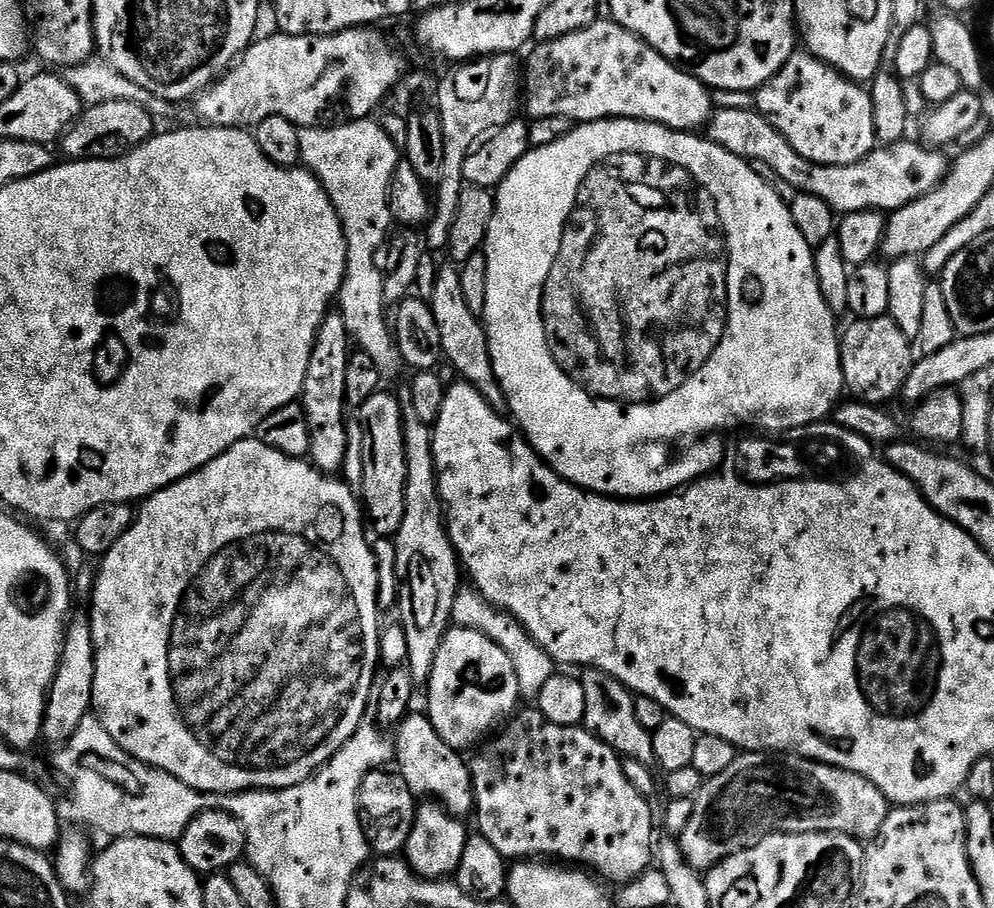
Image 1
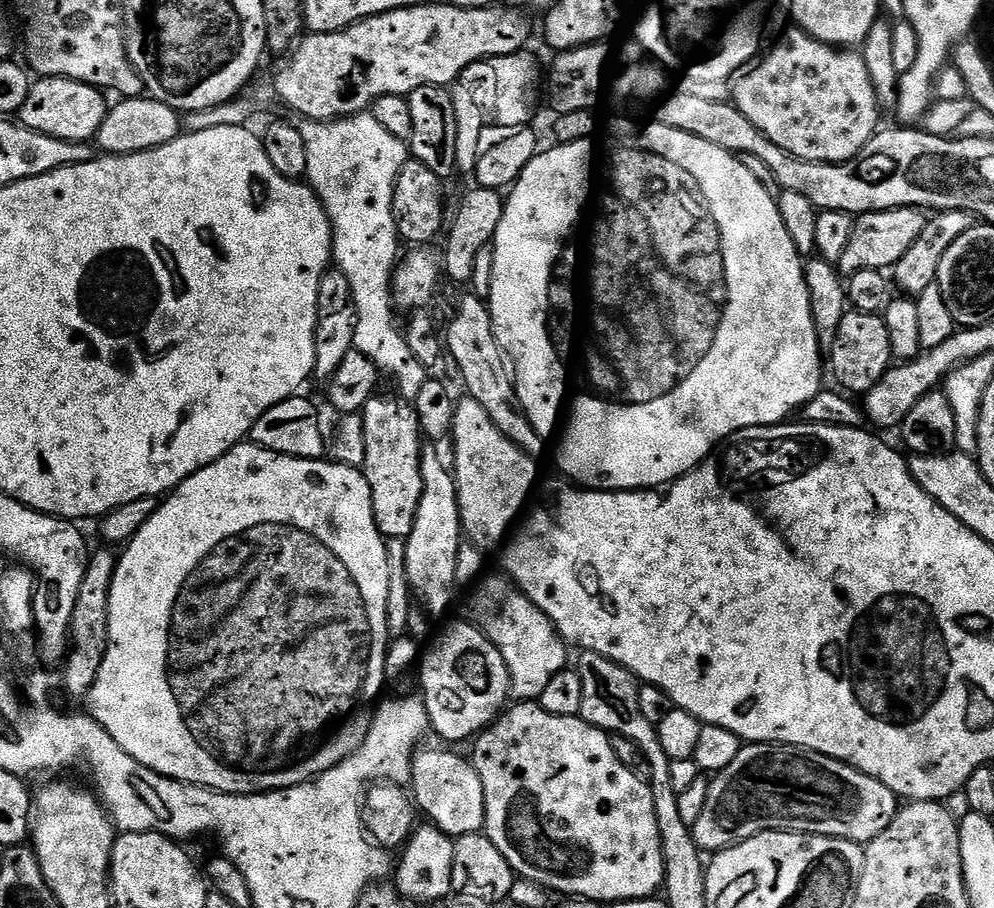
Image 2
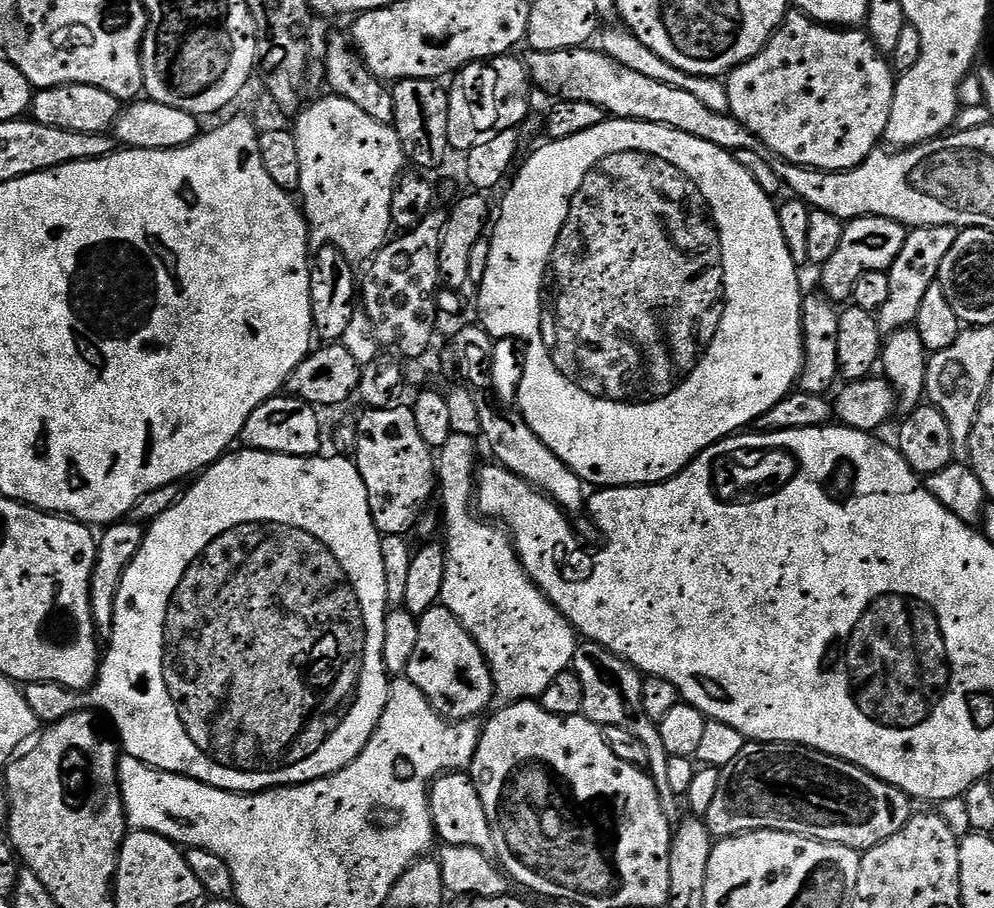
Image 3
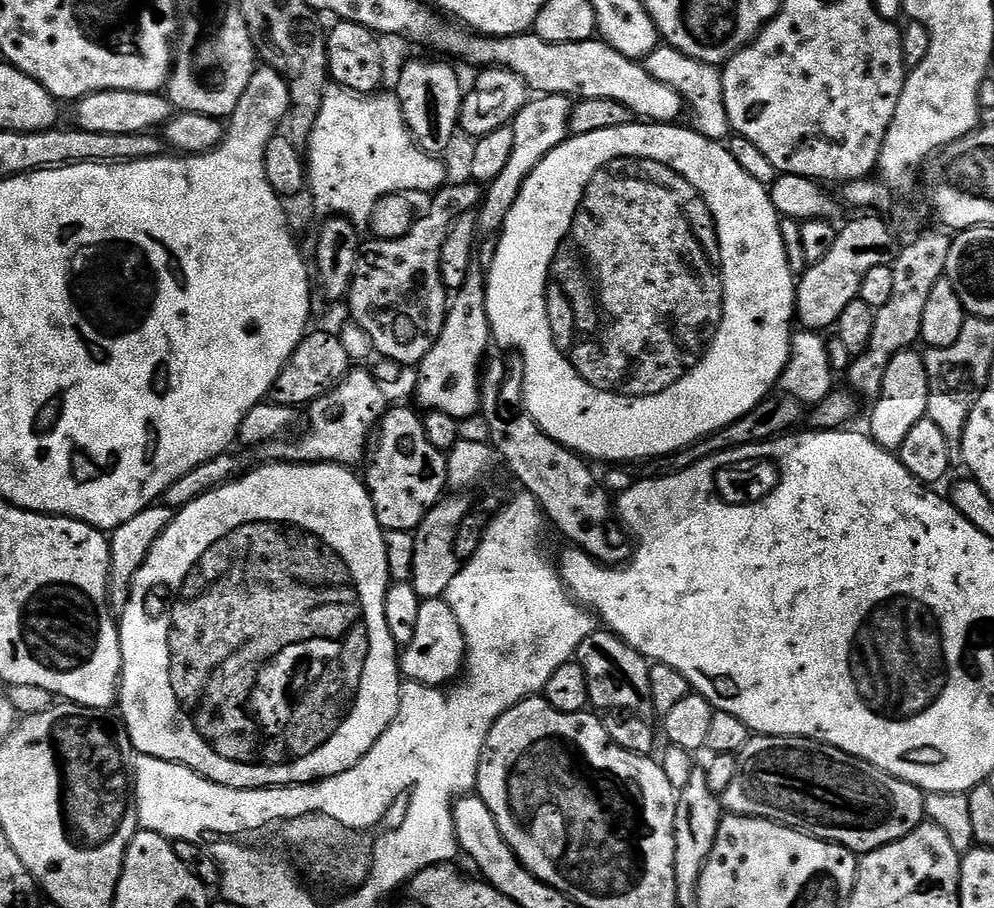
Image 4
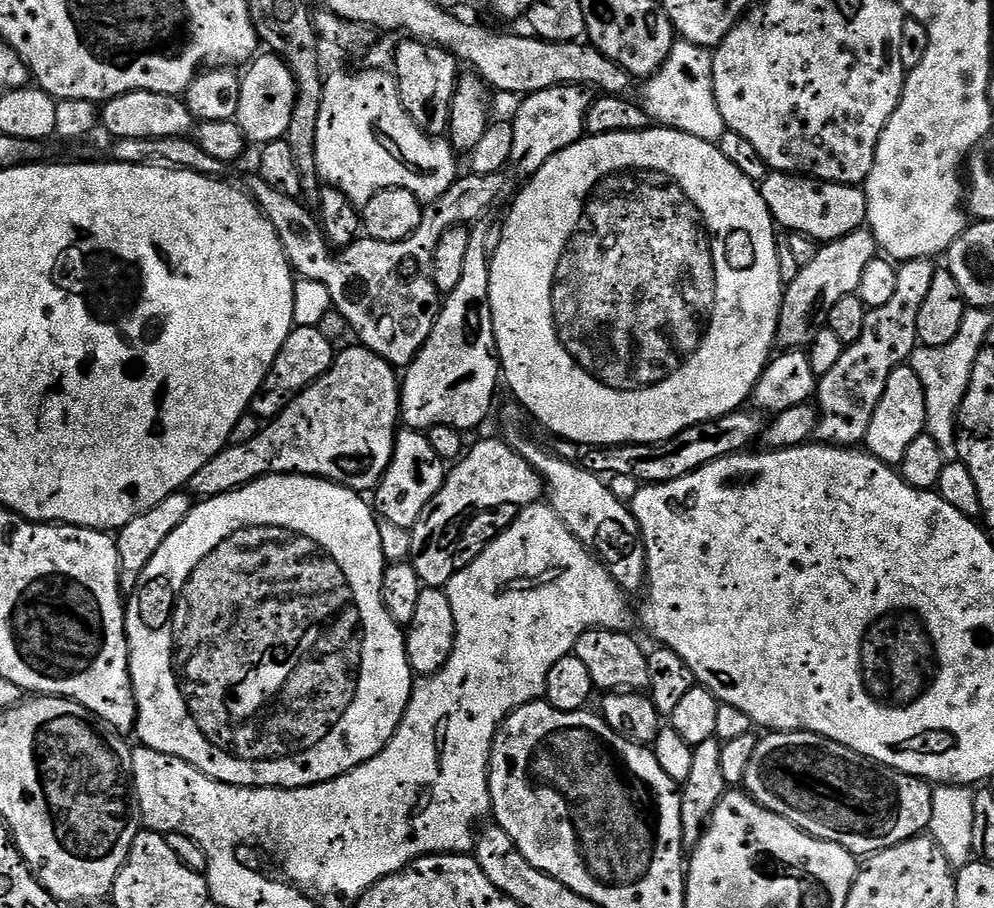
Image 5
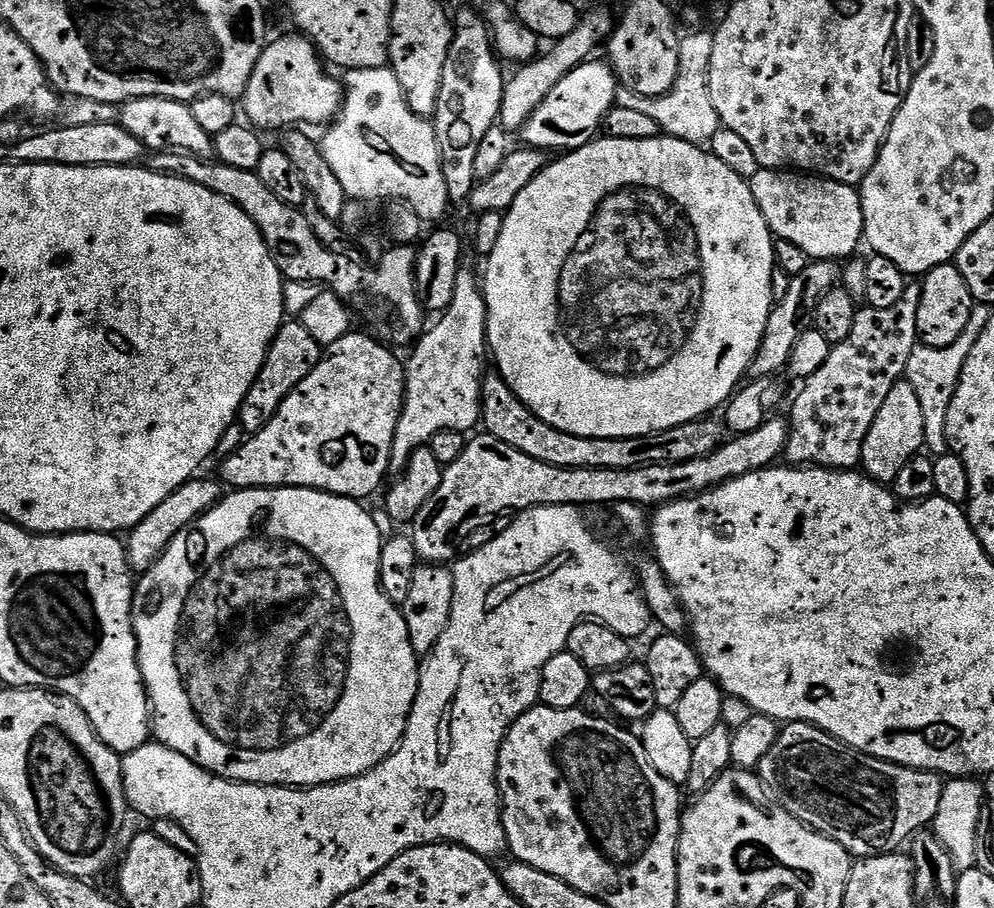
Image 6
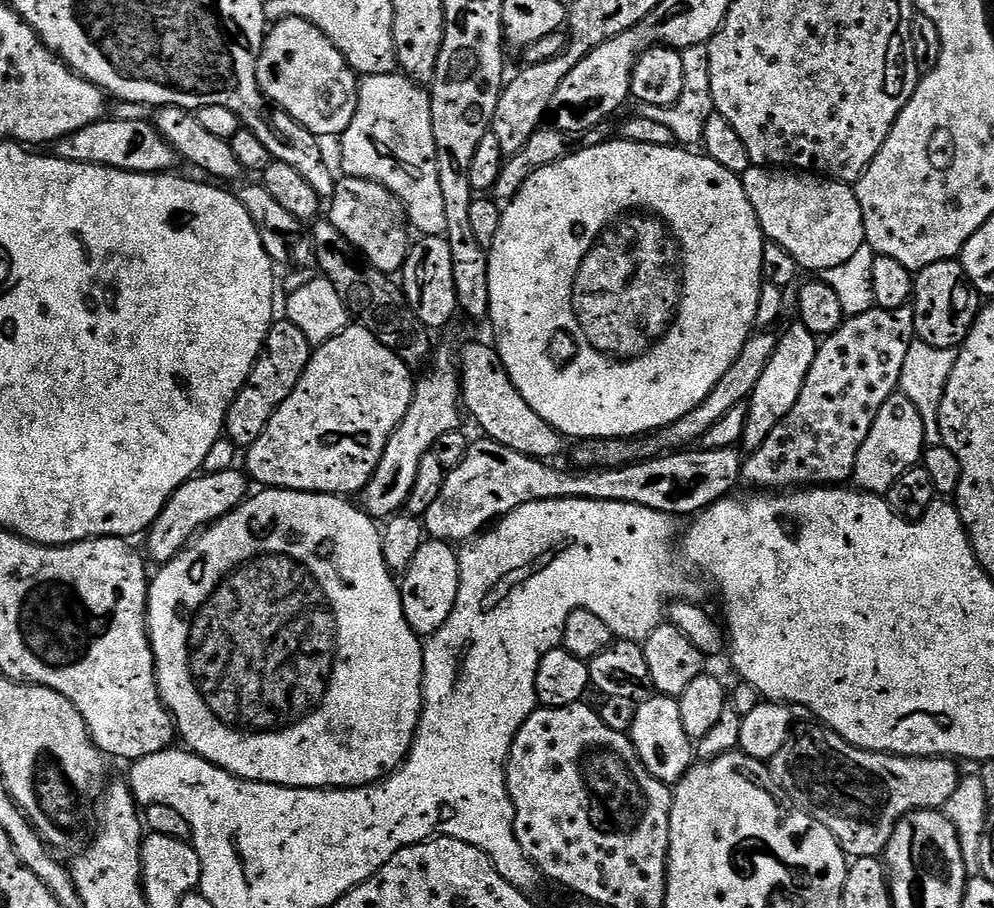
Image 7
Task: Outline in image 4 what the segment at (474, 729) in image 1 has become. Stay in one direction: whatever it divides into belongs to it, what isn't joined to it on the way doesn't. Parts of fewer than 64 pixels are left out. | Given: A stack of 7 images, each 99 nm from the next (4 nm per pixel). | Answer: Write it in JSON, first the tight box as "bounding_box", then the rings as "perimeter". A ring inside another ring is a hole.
{"bounding_box":[398,599,465,688],"perimeter":[[[447,599],[421,600],[414,638],[403,645],[398,656],[403,679],[413,684],[426,684],[430,688],[451,685],[463,673],[465,655],[462,626],[458,626],[458,618],[454,618],[454,610],[450,610]]]}

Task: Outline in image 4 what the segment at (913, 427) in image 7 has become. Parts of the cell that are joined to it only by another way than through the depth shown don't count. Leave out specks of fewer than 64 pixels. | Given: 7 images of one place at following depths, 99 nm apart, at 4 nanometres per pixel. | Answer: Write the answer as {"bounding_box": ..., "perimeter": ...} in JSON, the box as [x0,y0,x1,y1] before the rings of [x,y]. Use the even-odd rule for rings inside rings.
{"bounding_box":[872,350,928,453],"perimeter":[[[916,350],[899,352],[890,358],[890,366],[886,366],[886,378],[882,378],[882,390],[876,397],[872,408],[872,441],[890,453],[895,453],[906,442],[906,434],[910,434],[913,426],[928,414],[928,375],[923,355]]]}

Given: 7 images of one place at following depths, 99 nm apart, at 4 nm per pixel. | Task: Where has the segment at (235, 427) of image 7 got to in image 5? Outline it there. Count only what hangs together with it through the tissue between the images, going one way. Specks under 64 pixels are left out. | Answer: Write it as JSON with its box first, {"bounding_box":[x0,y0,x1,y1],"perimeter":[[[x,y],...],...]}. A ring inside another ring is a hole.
{"bounding_box":[250,327,334,422],"perimeter":[[[293,327],[291,334],[282,342],[282,350],[278,350],[278,358],[274,358],[274,366],[266,374],[258,394],[254,394],[250,412],[261,422],[273,420],[302,390],[309,388],[322,374],[330,370],[334,359],[334,344],[326,338],[319,327]]]}

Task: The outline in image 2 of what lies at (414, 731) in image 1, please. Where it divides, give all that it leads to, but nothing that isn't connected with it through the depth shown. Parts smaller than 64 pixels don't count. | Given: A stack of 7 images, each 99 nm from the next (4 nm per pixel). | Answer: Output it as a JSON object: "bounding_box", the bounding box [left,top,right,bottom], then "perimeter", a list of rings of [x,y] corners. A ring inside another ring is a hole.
{"bounding_box":[410,747,486,838],"perimeter":[[[421,747],[412,757],[410,796],[415,807],[421,813],[424,811],[432,825],[447,836],[457,838],[484,832],[486,794],[471,759],[464,757],[463,760],[458,753],[444,748]]]}

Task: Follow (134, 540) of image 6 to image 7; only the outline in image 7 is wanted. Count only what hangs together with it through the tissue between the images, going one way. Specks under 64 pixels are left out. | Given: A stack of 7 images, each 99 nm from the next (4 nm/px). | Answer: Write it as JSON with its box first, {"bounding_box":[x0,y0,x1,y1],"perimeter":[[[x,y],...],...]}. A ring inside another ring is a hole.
{"bounding_box":[146,467,250,566],"perimeter":[[[239,467],[221,472],[204,472],[188,480],[166,502],[166,506],[158,514],[156,521],[146,533],[148,552],[146,556],[156,566],[163,566],[171,562],[183,548],[188,547],[190,541],[209,524],[217,524],[226,514],[230,514],[238,505],[243,504],[250,495],[250,480]]]}

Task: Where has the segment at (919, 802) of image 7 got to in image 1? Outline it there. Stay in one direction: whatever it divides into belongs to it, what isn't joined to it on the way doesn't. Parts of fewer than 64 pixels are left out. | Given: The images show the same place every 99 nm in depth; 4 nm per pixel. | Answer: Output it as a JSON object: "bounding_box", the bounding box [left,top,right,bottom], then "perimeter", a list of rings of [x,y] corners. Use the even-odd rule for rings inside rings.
{"bounding_box":[678,751,890,870],"perimeter":[[[766,751],[737,755],[734,766],[729,766],[723,774],[705,779],[703,788],[694,799],[694,814],[690,814],[690,823],[684,832],[679,833],[678,839],[690,866],[698,870],[711,870],[726,858],[754,847],[760,840],[775,836],[777,832],[837,832],[840,836],[871,842],[882,830],[890,811],[890,802],[882,790],[858,774],[808,760],[805,756]]]}

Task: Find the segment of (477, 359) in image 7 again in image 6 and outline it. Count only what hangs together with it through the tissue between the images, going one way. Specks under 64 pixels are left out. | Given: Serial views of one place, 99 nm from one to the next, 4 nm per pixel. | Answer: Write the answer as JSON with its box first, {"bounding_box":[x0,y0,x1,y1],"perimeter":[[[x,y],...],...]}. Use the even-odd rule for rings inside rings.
{"bounding_box":[482,374,726,470],"perimeter":[[[488,374],[484,378],[482,428],[487,435],[506,442],[506,446],[514,446],[514,450],[530,458],[538,458],[538,462],[570,470],[638,470],[638,466],[694,462],[721,448],[726,439],[726,425],[723,419],[712,414],[701,416],[699,420],[682,422],[682,426],[674,426],[670,430],[634,438],[586,438],[570,434],[535,416],[498,374]]]}

